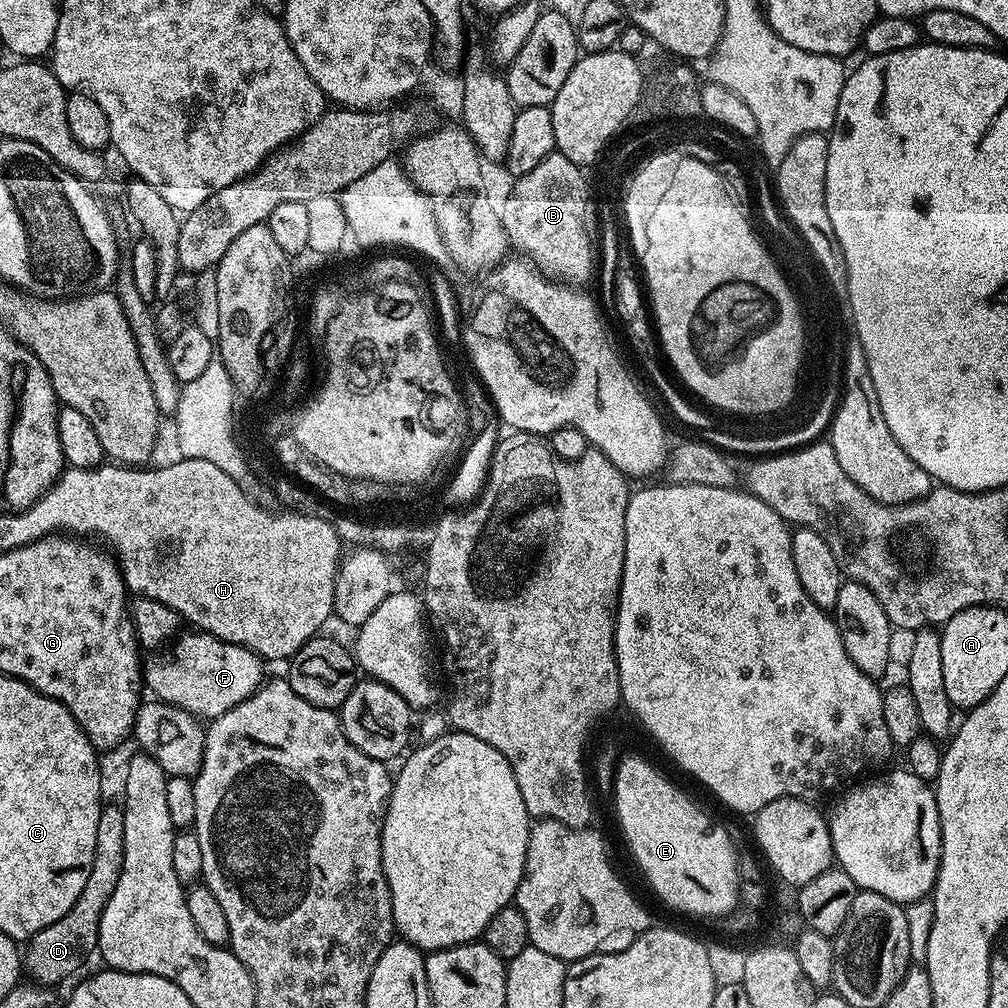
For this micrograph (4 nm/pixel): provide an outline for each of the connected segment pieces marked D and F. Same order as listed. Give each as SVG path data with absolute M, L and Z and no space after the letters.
M105 803L98 818L98 838L94 838L94 862L90 866L90 878L82 886L82 894L58 922L50 922L46 930L38 930L27 941L22 964L33 981L45 986L57 986L67 976L72 976L84 964L88 955L97 951L100 942L100 923L102 910L110 902L110 894L118 887L118 878L122 878L122 854L126 854L126 818L119 803Z
M184 630L175 637L165 656L156 656L143 665L142 680L157 701L173 704L201 721L211 722L260 689L266 680L266 664L248 648L219 640L208 632L188 631L192 632Z

